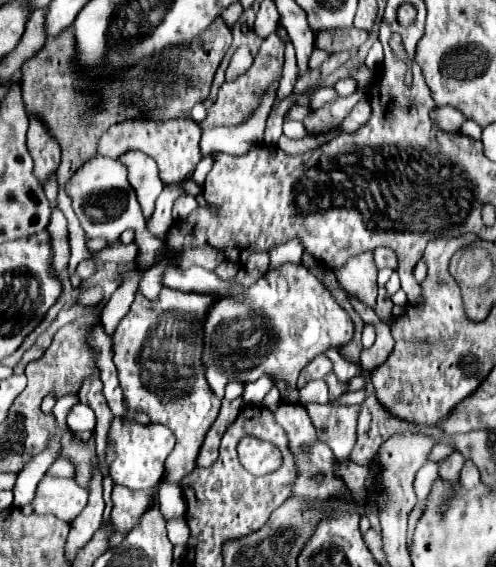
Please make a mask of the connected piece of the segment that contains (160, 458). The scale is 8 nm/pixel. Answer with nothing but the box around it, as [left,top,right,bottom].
[107,418,175,490]

